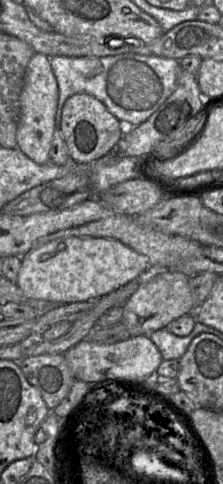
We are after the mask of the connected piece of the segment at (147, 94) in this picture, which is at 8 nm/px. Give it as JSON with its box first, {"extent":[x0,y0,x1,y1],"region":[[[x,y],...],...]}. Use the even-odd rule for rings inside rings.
{"extent":[49,53,180,127],"region":[[[124,53],[104,57],[53,56],[49,58],[59,89],[55,127],[60,125],[64,103],[69,97],[77,93],[92,95],[101,101],[109,112],[119,121],[125,121],[134,126],[139,126],[175,91],[180,71],[179,60],[155,55],[140,55],[136,53]]]}

